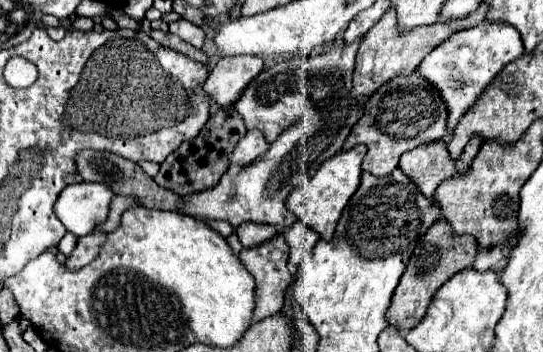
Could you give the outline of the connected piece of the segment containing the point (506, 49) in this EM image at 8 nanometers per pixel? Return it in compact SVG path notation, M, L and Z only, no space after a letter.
M485 20L477 28L469 28L469 32L457 32L457 36L451 36L445 40L445 44L437 46L423 58L417 72L439 90L447 106L447 138L453 134L463 114L481 98L497 72L501 72L509 62L521 58L523 54L523 40L513 26Z

